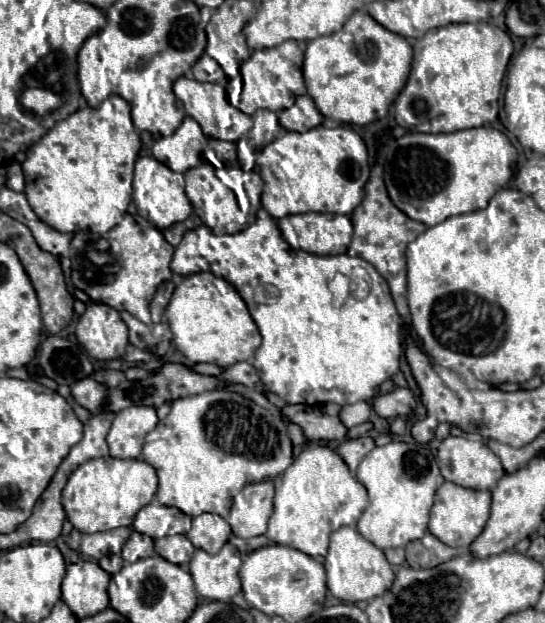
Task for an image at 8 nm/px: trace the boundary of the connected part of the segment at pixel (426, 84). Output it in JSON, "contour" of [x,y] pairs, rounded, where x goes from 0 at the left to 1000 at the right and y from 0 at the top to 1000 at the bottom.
{"contour":[[[892,35],[826,39],[782,51],[756,77],[756,116],[719,173],[734,202],[760,212],[804,215],[903,197],[914,186],[917,138],[943,80],[925,48]]]}

